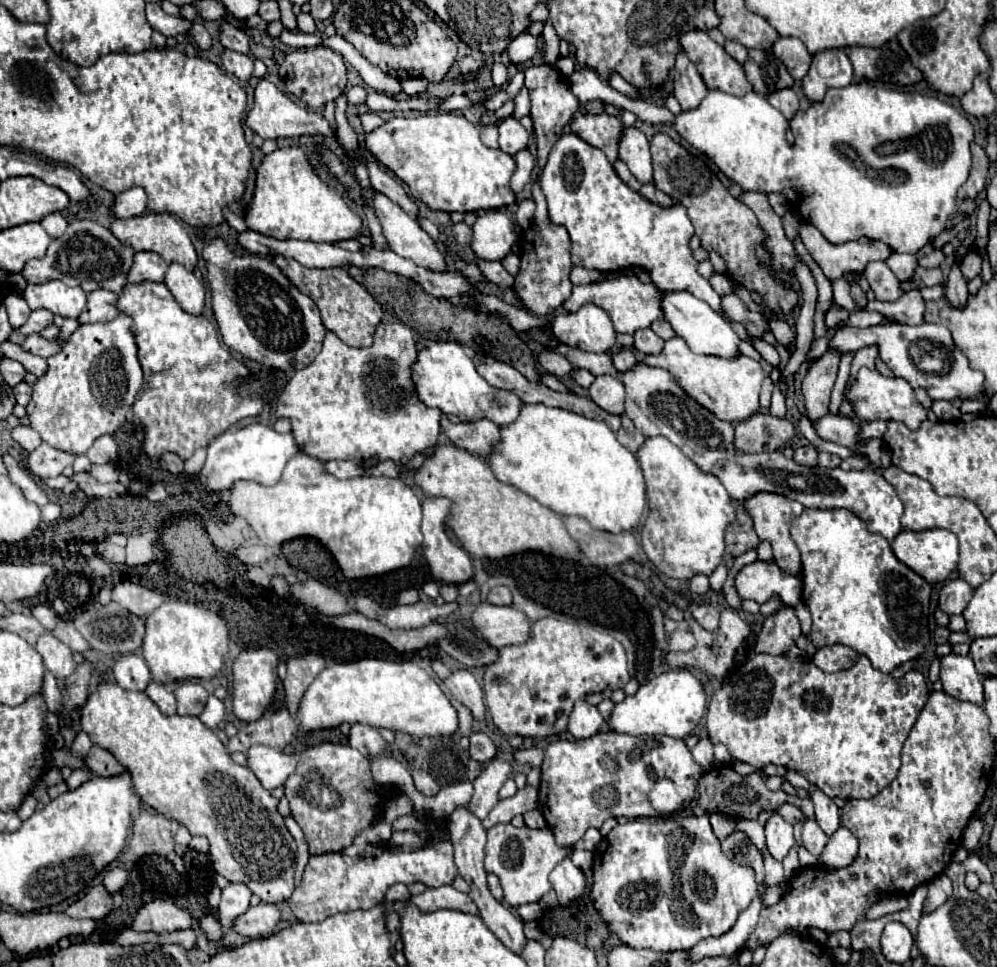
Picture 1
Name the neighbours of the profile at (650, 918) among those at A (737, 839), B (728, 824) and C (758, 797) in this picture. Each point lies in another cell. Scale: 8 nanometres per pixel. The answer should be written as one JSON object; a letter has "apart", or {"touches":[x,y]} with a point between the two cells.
{"A":{"touches":[739,864]},"B":{"touches":[712,829]},"C":{"touches":[699,815]}}

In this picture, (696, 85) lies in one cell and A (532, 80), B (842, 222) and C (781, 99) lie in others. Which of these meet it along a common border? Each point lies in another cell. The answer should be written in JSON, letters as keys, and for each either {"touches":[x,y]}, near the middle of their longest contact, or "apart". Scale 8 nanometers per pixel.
{"A":"apart","B":{"touches":[698,104]},"C":"apart"}

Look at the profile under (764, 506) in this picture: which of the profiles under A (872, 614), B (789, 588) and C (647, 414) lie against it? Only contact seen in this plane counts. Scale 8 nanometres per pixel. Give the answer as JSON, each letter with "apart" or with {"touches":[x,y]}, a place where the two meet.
{"A":{"touches":[793,539]},"B":{"touches":[783,571]},"C":{"touches":[776,493]}}

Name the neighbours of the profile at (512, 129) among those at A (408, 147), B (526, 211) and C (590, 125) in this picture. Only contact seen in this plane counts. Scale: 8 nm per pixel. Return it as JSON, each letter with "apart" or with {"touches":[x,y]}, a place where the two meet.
{"A":{"touches":[505,152]},"B":"apart","C":"apart"}

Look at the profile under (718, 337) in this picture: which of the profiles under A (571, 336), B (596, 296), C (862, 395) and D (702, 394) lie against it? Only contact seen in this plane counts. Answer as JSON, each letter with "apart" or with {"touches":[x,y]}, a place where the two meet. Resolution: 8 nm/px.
{"A":"apart","B":{"touches":[661,306]},"C":"apart","D":{"touches":[705,354]}}

